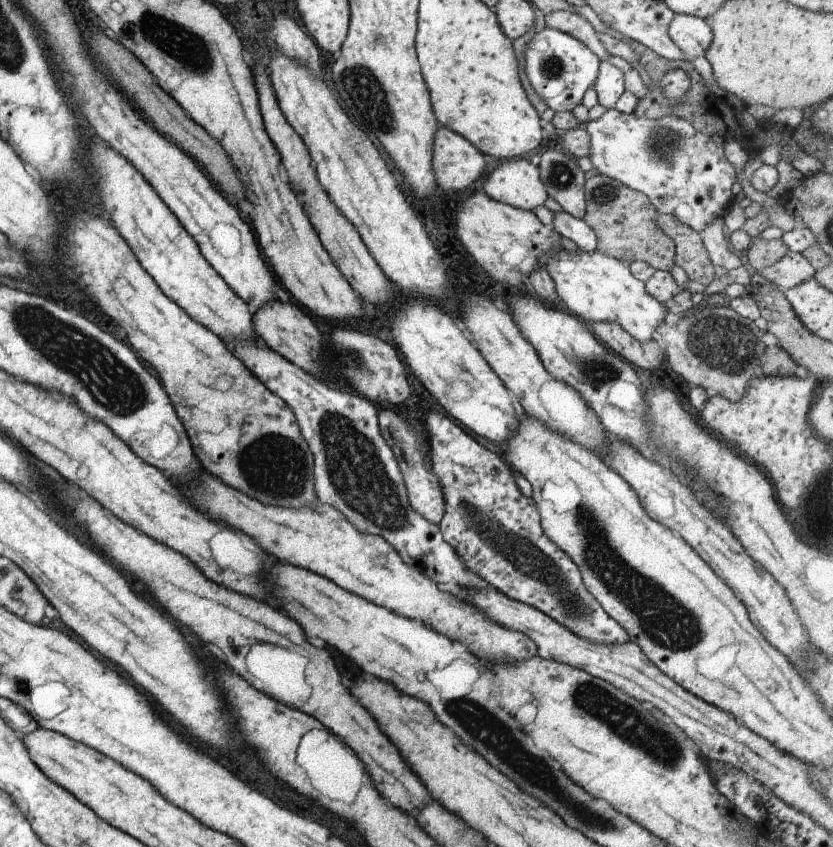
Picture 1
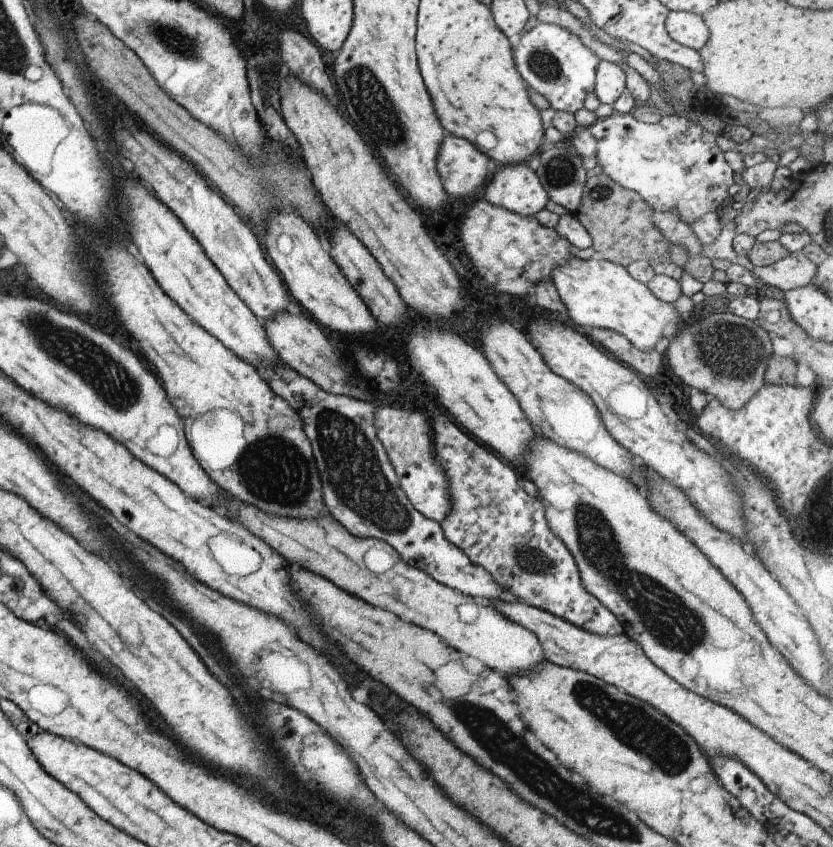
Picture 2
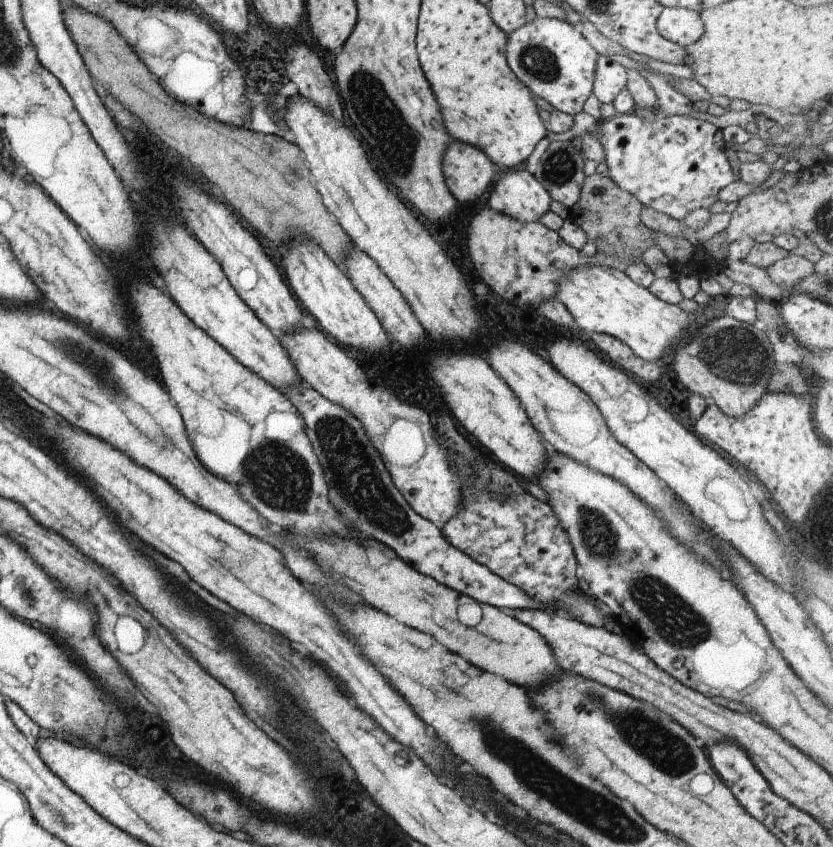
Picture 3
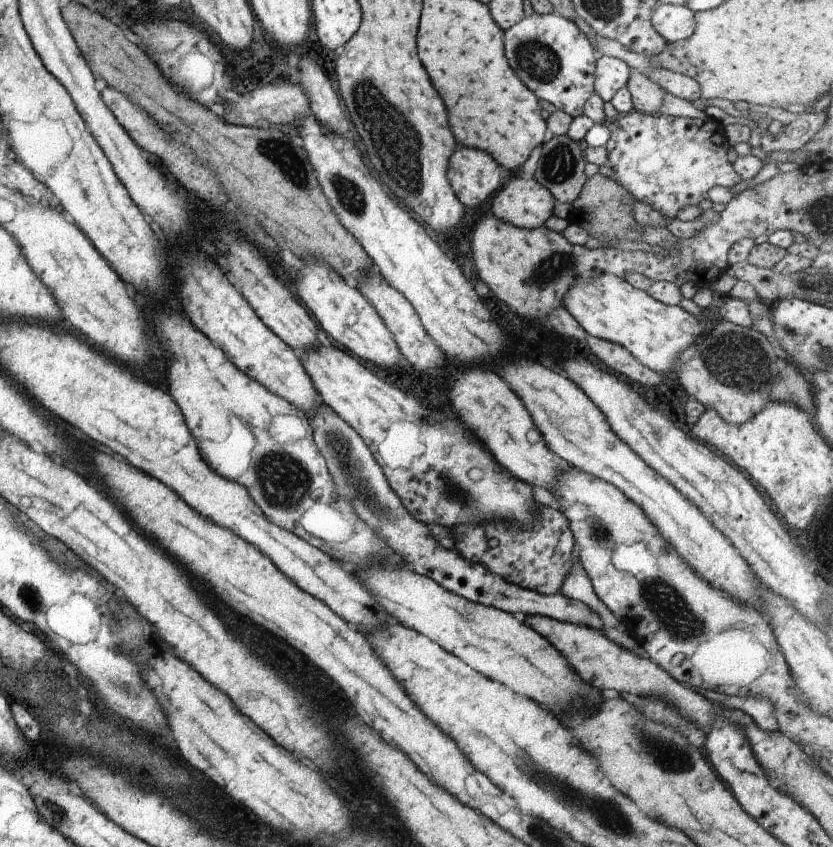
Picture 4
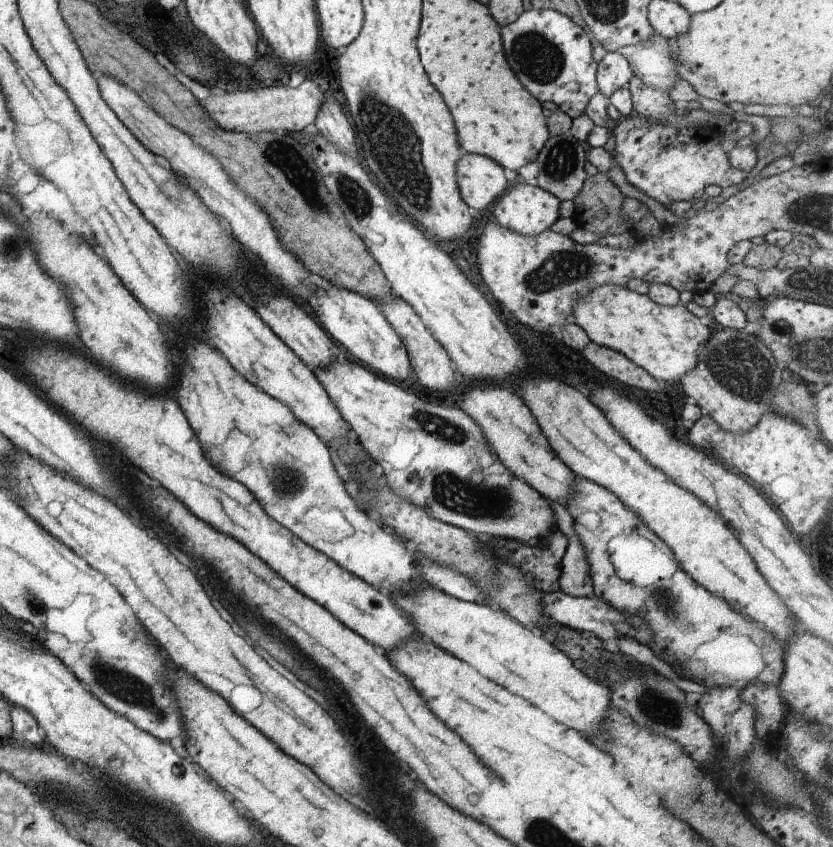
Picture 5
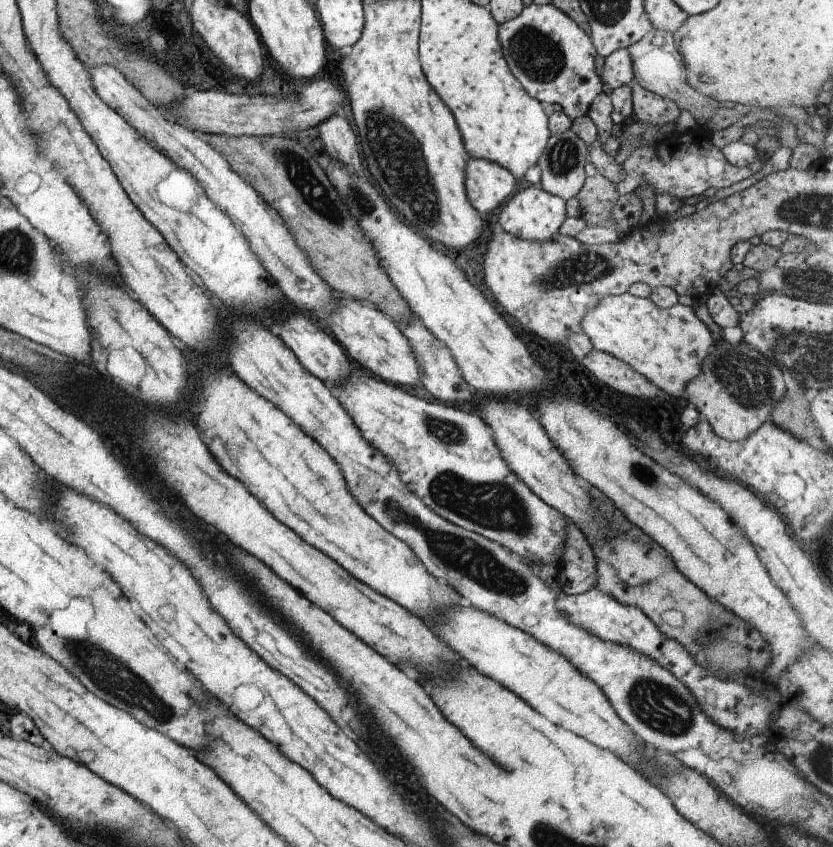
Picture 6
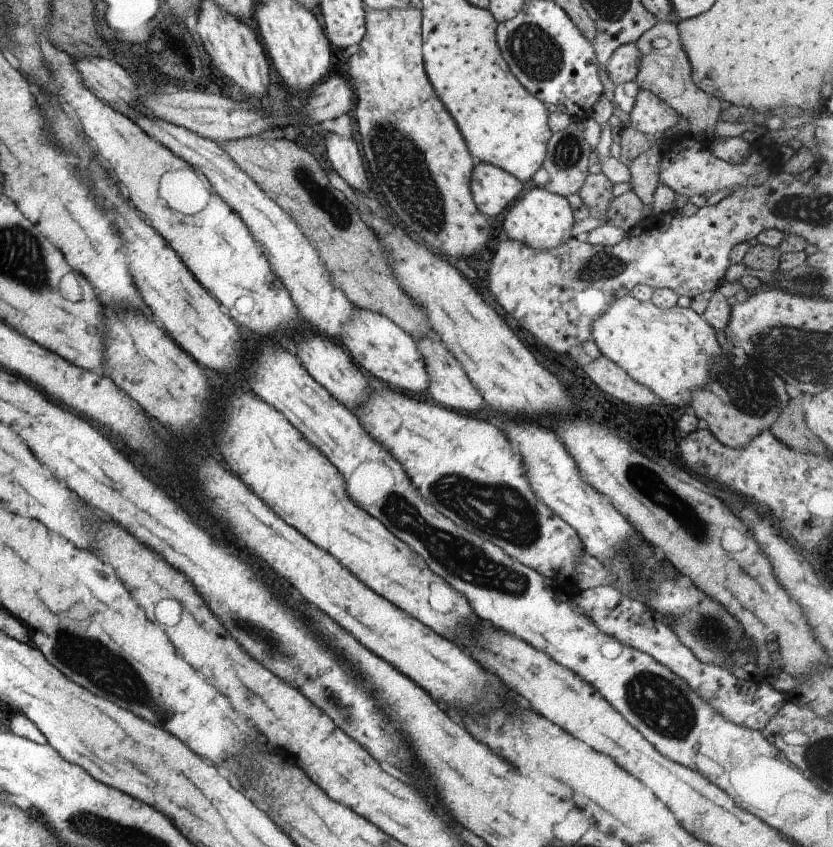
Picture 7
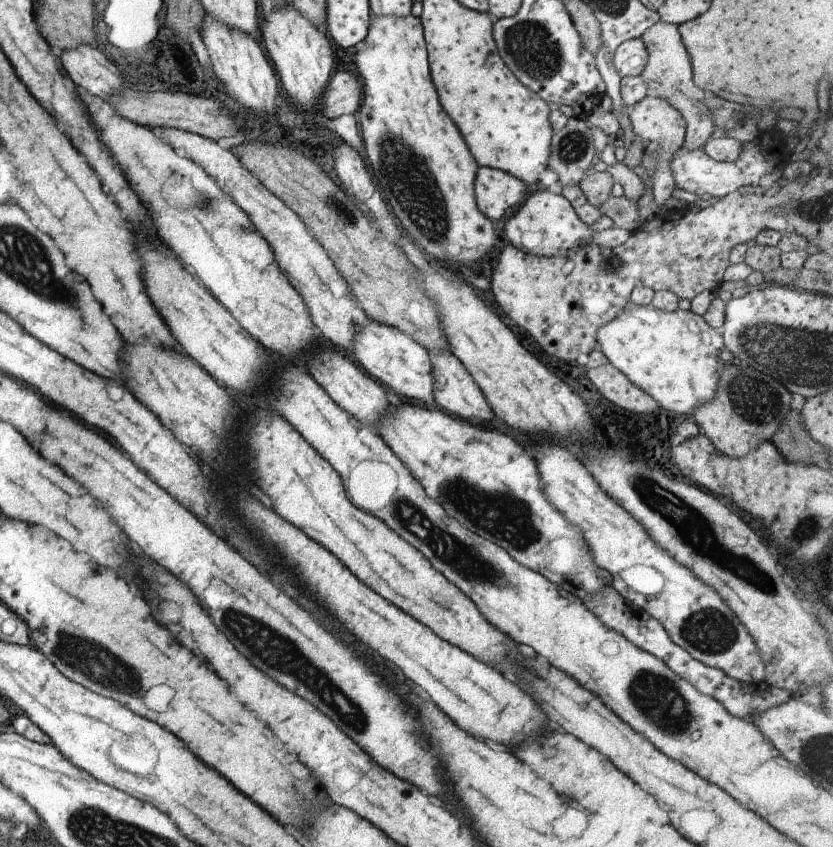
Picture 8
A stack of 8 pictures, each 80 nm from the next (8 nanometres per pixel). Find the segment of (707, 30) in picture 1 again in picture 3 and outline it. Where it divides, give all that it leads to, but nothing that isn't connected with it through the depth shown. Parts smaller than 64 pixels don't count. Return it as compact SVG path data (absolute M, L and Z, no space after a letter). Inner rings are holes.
M665 7L657 27L663 37L685 48L700 40L705 31L701 13L682 7Z

